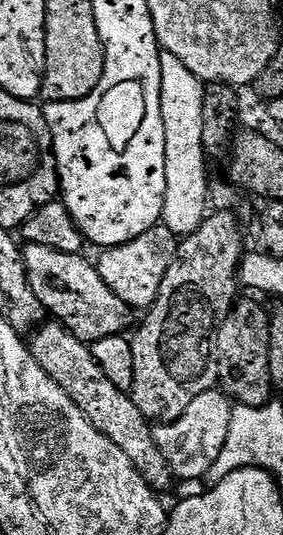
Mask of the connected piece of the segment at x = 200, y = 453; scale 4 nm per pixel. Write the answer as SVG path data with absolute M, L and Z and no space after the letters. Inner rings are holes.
M215 387L196 395L188 411L180 419L158 423L153 426L154 442L160 449L160 455L168 463L171 474L182 481L194 481L205 478L206 472L220 459L224 443L228 439L228 423L232 419L232 402L221 388Z

